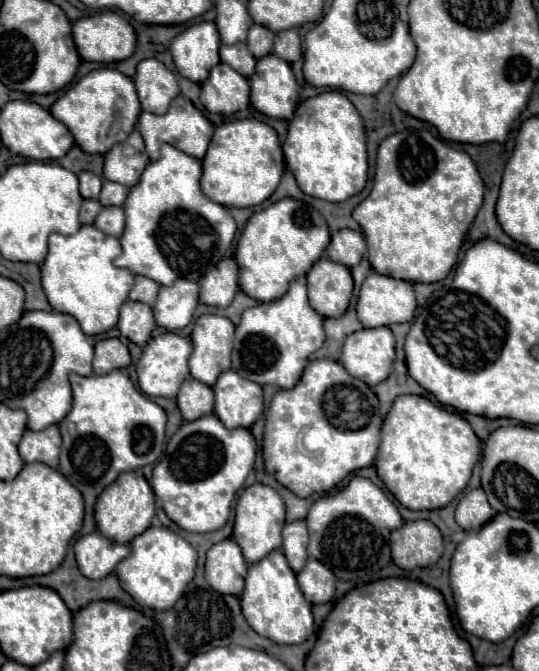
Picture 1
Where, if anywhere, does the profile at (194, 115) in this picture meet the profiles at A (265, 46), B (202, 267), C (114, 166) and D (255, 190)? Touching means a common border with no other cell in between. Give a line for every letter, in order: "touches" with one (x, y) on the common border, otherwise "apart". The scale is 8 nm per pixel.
A: apart
B: touches (176, 148)
C: touches (144, 144)
D: touches (209, 142)

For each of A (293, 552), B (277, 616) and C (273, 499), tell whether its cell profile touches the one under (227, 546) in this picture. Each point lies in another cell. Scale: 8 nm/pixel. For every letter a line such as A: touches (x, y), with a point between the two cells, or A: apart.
A: apart
B: touches (243, 580)
C: touches (240, 549)

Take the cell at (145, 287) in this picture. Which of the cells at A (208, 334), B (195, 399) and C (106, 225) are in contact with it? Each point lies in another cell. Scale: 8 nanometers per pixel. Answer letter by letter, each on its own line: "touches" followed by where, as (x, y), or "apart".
A: apart
B: apart
C: apart

